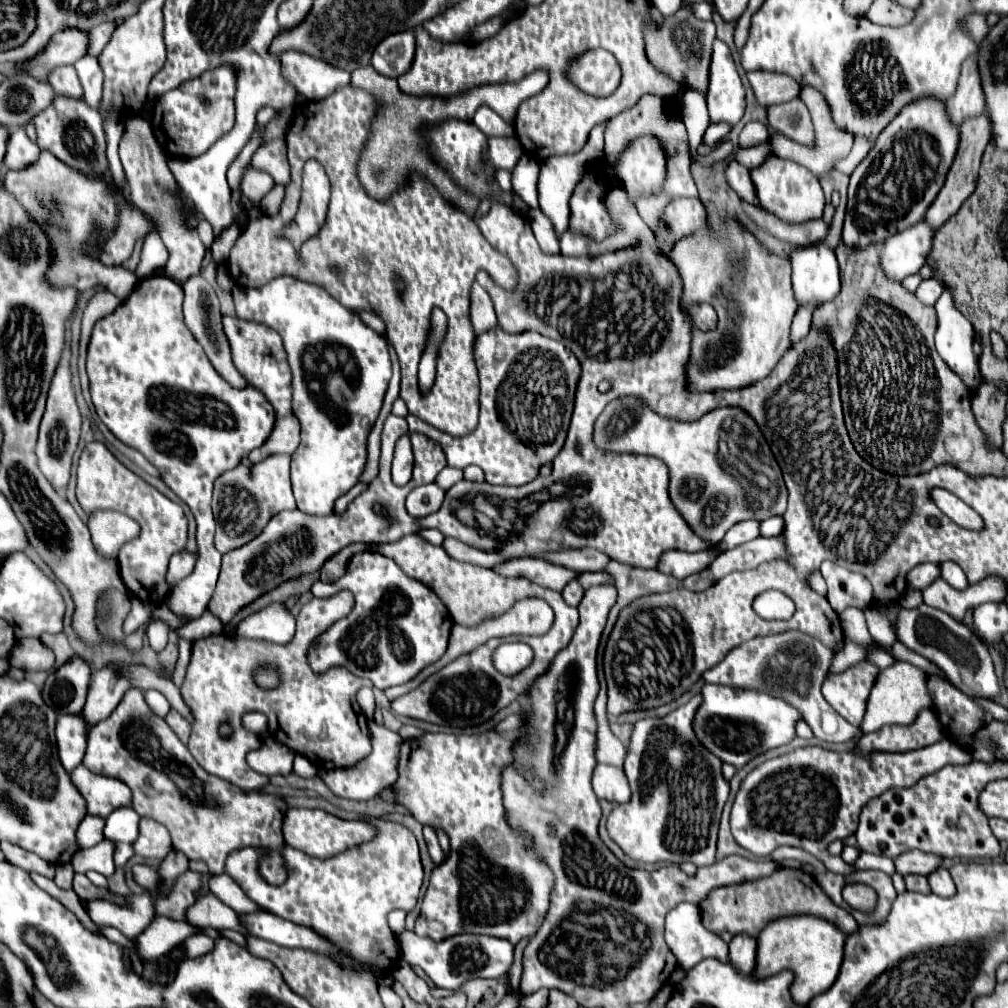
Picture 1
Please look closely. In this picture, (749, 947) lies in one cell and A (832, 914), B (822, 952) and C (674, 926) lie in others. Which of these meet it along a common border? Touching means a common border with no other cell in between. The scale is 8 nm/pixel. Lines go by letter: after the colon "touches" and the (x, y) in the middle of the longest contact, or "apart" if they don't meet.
A: touches (746, 934)
B: touches (755, 956)
C: touches (728, 952)

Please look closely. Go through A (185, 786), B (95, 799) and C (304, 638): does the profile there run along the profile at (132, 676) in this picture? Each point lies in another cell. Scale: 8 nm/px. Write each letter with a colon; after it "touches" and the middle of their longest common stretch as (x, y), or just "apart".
A: touches (116, 705)
B: apart
C: touches (186, 704)

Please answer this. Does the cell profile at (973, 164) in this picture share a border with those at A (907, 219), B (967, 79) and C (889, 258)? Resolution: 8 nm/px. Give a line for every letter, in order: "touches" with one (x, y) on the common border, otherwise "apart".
A: touches (947, 172)
B: touches (970, 118)
C: touches (929, 225)

